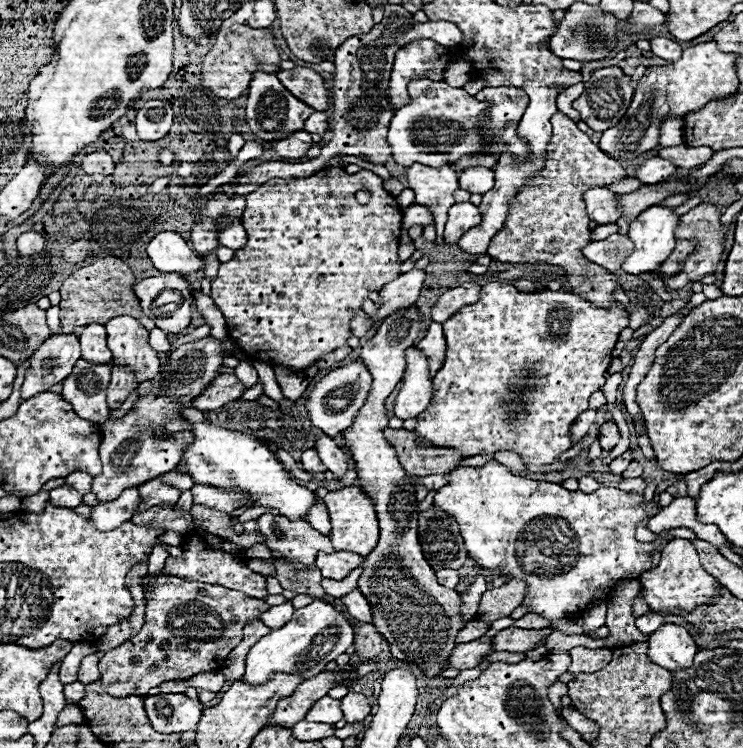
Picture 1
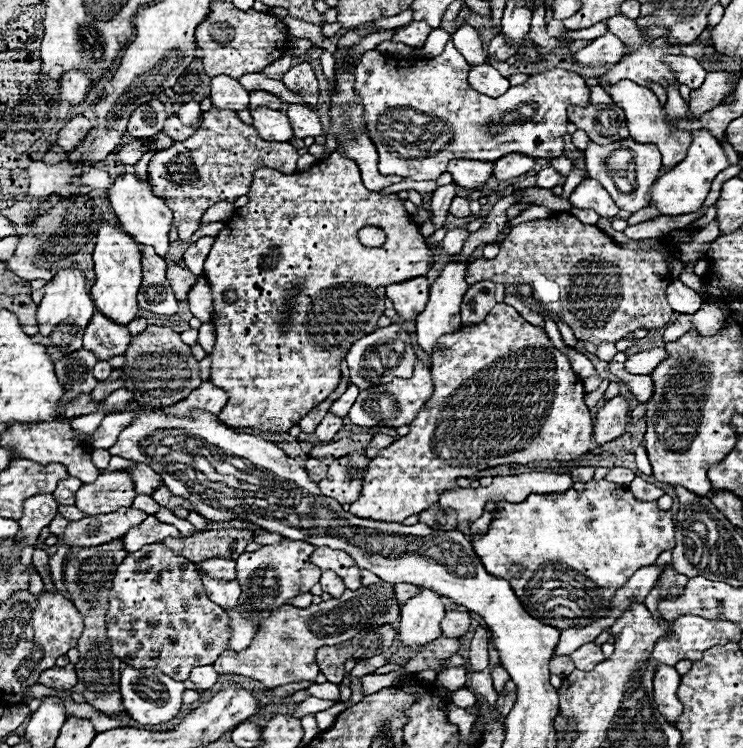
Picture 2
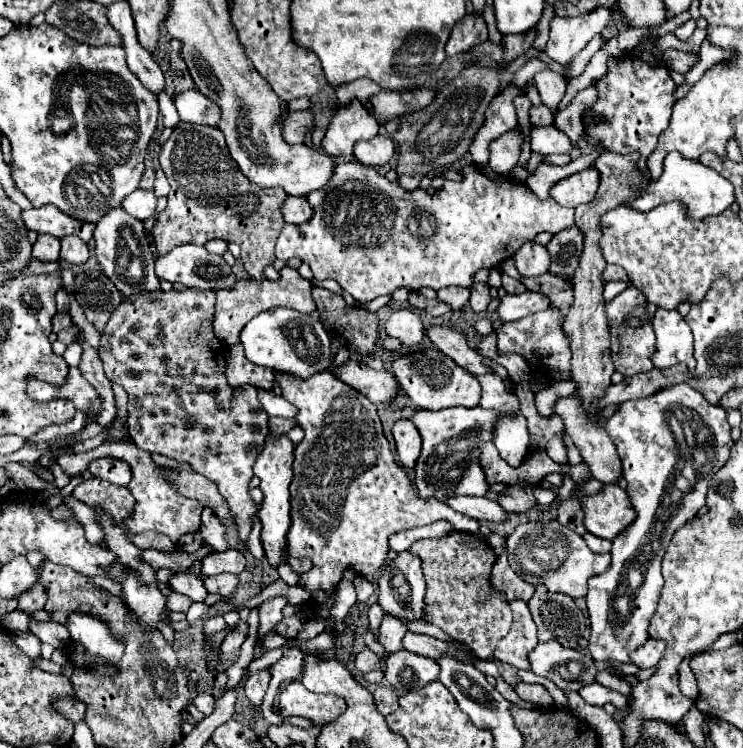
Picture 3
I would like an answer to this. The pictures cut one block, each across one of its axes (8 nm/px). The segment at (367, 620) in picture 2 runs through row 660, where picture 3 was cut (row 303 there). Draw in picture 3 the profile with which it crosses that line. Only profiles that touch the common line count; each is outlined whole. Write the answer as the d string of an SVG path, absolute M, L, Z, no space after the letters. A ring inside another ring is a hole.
M286 266L282 270L282 278L278 282L240 280L234 284L232 290L228 290L228 288L218 290L216 292L216 312L214 312L214 334L222 344L230 347L240 342L240 330L244 328L244 324L248 320L252 320L260 312L266 312L274 306L284 306L284 308L292 308L300 314L310 314L310 312L314 312L314 300L312 300L310 288L312 288L312 284L308 280L304 280L298 274L298 270L292 270Z

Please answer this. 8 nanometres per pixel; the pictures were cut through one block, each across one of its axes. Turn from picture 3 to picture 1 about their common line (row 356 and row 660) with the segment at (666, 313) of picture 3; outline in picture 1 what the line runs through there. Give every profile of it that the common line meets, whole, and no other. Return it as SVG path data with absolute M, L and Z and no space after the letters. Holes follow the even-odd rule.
M664 624L650 634L648 656L662 668L676 672L678 668L690 668L698 648L690 632L676 624Z

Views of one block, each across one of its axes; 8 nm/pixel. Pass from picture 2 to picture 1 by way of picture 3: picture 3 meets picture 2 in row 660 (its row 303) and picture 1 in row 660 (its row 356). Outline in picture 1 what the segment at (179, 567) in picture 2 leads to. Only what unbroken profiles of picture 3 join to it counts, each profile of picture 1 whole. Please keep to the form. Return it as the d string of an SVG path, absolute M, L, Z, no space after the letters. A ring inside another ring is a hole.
M160 574L150 584L150 598L146 604L146 624L142 626L142 630L130 640L126 640L124 644L120 644L118 648L108 650L100 658L102 686L114 698L146 696L150 688L166 680L188 680L202 672L222 670L222 664L228 658L228 654L240 644L244 626L250 620L260 620L260 616L268 610L270 610L270 604L266 604L260 598L246 596L244 592L234 592L222 586L190 582L184 578Z

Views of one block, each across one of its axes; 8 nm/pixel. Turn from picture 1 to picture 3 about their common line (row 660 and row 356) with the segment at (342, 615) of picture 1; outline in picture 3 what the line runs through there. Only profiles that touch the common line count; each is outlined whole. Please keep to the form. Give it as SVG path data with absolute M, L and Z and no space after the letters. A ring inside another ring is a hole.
M272 308L256 318L252 318L240 332L240 342L244 346L246 358L258 366L290 372L294 376L306 378L316 372L328 370L332 366L330 356L330 336L320 320L288 310L288 308Z

